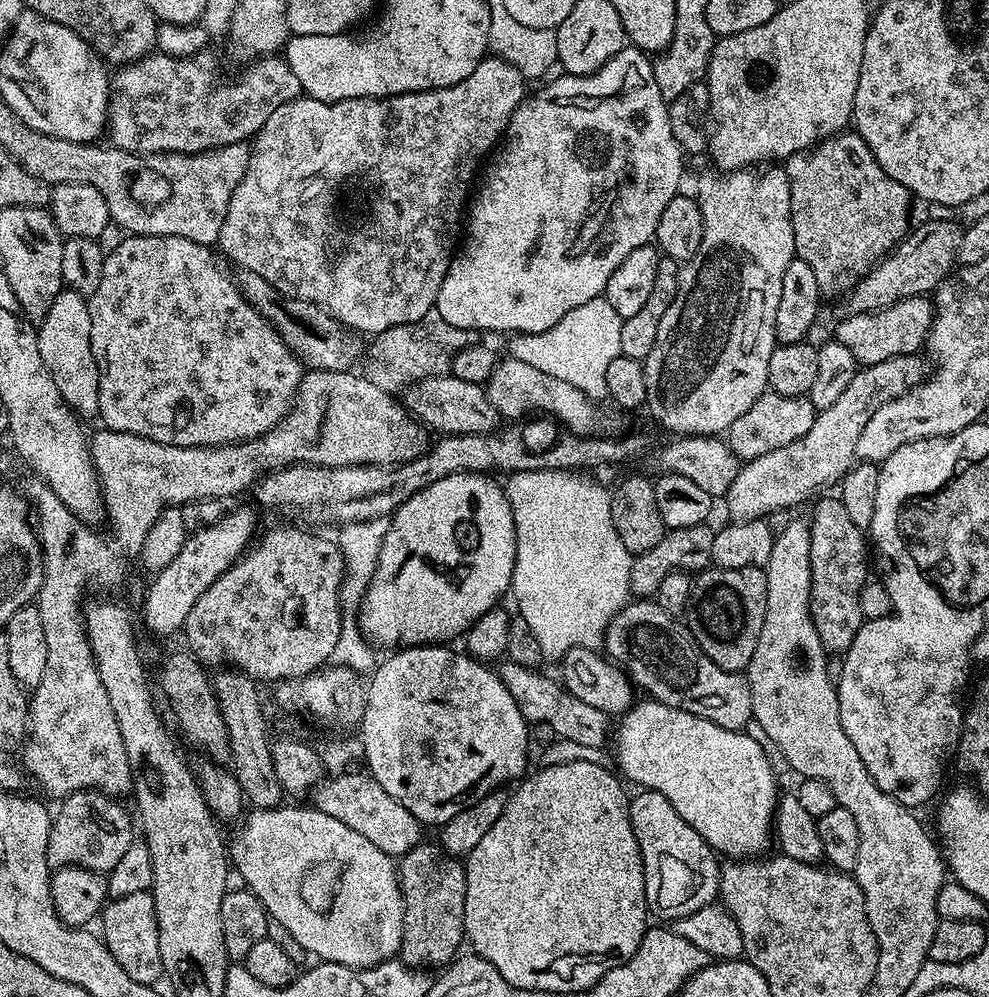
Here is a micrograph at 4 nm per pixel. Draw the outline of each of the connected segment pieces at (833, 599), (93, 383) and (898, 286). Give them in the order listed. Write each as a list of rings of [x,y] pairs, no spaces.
[[[839,498],[818,501],[816,509],[813,510],[812,516],[810,515],[810,527],[812,530],[810,534],[812,621],[818,630],[818,638],[822,638],[825,649],[832,654],[835,652],[843,654],[847,652],[851,643],[857,640],[856,635],[859,628],[866,624],[860,596],[863,593],[864,585],[870,580],[870,575],[868,575],[868,548],[870,552],[870,544],[861,528],[854,526],[854,521],[850,519],[846,506],[842,506]]]
[[[61,290],[58,298],[54,298],[54,306],[36,328],[38,354],[42,354],[42,362],[46,362],[46,370],[50,370],[50,378],[54,378],[54,386],[58,386],[58,394],[66,401],[73,412],[81,418],[95,417],[100,411],[98,406],[98,390],[100,389],[100,371],[94,358],[94,350],[90,346],[90,310],[88,300],[79,292]]]
[[[928,220],[909,231],[907,237],[892,249],[876,267],[860,277],[847,293],[849,313],[876,312],[911,296],[928,296],[953,275],[957,267],[958,246],[964,228],[952,220]]]

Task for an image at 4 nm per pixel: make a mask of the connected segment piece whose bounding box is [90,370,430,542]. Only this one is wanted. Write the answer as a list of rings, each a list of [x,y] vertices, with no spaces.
[[[308,370],[301,375],[300,385],[296,391],[296,399],[291,408],[288,409],[288,415],[275,424],[266,434],[257,436],[255,440],[242,440],[238,444],[218,444],[211,448],[183,448],[173,444],[163,444],[154,442],[150,438],[142,438],[138,434],[129,432],[113,432],[111,430],[99,430],[100,432],[91,433],[90,447],[92,450],[92,462],[96,466],[96,473],[100,479],[100,489],[104,495],[104,510],[107,523],[112,523],[112,532],[120,540],[133,540],[139,542],[150,534],[150,526],[158,522],[158,514],[162,514],[164,508],[175,508],[186,502],[195,500],[220,500],[224,496],[236,496],[239,492],[244,492],[253,487],[256,481],[264,475],[265,472],[275,472],[277,468],[286,468],[289,464],[315,464],[321,468],[349,468],[355,464],[383,464],[385,466],[395,466],[405,464],[423,455],[430,447],[429,429],[425,428],[415,416],[408,413],[407,408],[393,393],[387,392],[379,386],[374,386],[368,382],[363,374],[357,374],[355,371],[335,372],[334,370]]]

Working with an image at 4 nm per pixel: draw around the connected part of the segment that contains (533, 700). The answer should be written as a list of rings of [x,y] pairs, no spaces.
[[[511,662],[501,663],[500,666],[501,668],[498,668],[499,678],[506,686],[506,690],[510,690],[510,698],[518,702],[518,710],[522,710],[524,719],[529,725],[545,724],[553,732],[553,737],[578,742],[579,745],[604,748],[607,740],[609,743],[609,713],[598,710],[598,706],[590,706],[582,702],[582,698],[574,698],[574,694],[570,694],[559,679],[551,680],[550,677],[543,676],[543,671],[518,666]]]

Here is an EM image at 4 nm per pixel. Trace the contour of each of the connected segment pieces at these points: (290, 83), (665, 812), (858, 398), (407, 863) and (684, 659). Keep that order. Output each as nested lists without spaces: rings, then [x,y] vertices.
[[[159,50],[153,51],[147,56],[143,56],[141,60],[135,60],[133,64],[126,64],[115,69],[114,75],[110,80],[110,103],[108,106],[108,127],[107,135],[112,135],[110,140],[111,147],[120,148],[124,152],[138,152],[141,156],[154,156],[165,152],[212,152],[215,148],[225,148],[228,144],[238,144],[248,142],[255,137],[260,131],[261,126],[266,122],[266,118],[270,118],[270,114],[274,114],[274,110],[278,110],[278,106],[282,106],[286,102],[297,99],[301,95],[302,89],[295,76],[294,70],[290,70],[287,60],[279,55],[262,56],[251,61],[252,64],[244,72],[241,80],[228,80],[225,84],[215,84],[216,80],[216,56],[212,50],[203,52],[195,52],[192,56],[168,56]]]
[[[647,790],[637,793],[631,797],[628,813],[644,863],[648,910],[653,917],[661,916],[661,921],[675,922],[717,899],[722,864],[702,834],[670,806],[663,794]]]
[[[916,354],[895,356],[886,362],[861,367],[854,374],[854,382],[850,382],[850,386],[846,386],[846,390],[838,397],[838,402],[834,402],[834,406],[817,411],[814,426],[810,426],[810,430],[806,430],[806,434],[802,434],[798,442],[790,442],[790,446],[778,446],[778,450],[770,450],[770,454],[762,454],[762,458],[747,461],[734,478],[734,482],[728,487],[726,503],[728,503],[728,512],[732,515],[729,517],[733,521],[758,520],[783,508],[792,510],[795,509],[795,504],[802,503],[811,492],[818,491],[823,484],[835,485],[843,480],[848,469],[857,459],[858,438],[862,435],[862,430],[866,430],[866,422],[870,422],[874,410],[898,398],[909,388],[921,384],[929,375],[929,365],[923,359],[920,361],[920,358]]]
[[[421,842],[398,860],[400,893],[404,899],[402,942],[398,953],[409,968],[443,969],[452,963],[465,943],[464,907],[466,906],[466,874],[463,863],[444,851],[439,843]]]
[[[636,598],[621,608],[608,623],[602,641],[609,660],[628,673],[628,679],[651,699],[666,706],[698,714],[723,728],[744,730],[752,719],[752,695],[747,679],[739,672],[722,670],[696,647],[692,631],[677,617],[666,614],[655,599]]]

